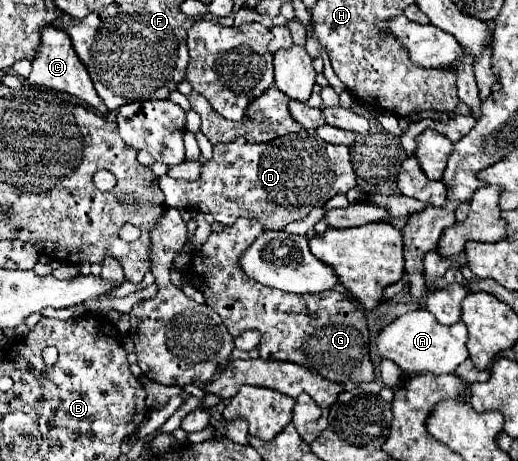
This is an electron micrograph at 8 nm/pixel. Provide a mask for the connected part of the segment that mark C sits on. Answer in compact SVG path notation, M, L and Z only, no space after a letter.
M48 26L46 30L42 30L42 46L40 46L40 52L38 52L36 60L32 62L32 72L28 76L28 82L30 84L38 84L38 86L46 86L46 88L52 88L52 90L58 90L58 92L72 94L78 100L82 100L88 106L92 106L96 112L100 112L104 116L108 114L108 108L96 96L96 90L92 86L92 80L90 80L88 72L86 72L86 68L82 66L82 62L78 60L76 52L74 52L74 48L70 44L70 38L62 30L56 30L52 26Z

